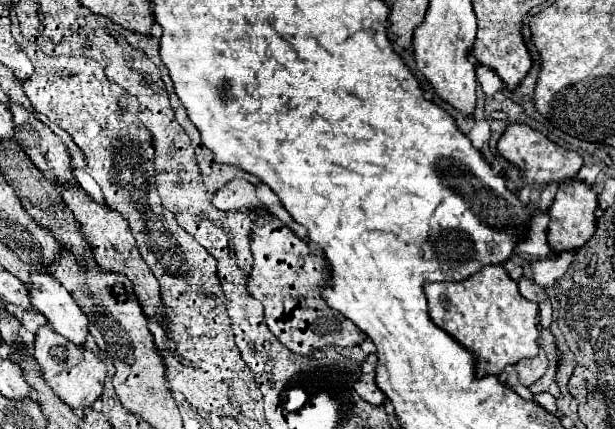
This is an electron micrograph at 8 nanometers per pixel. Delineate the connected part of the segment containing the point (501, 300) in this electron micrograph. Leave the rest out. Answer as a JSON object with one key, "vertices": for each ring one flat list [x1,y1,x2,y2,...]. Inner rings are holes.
{"vertices":[[485,266,477,274,461,280,461,282,433,282,425,286,425,296,429,300,429,316,431,320,451,334,457,342,467,346,479,358,479,376,485,374,501,374,507,364,515,364,521,358,533,358,539,350,537,338,537,304,525,300,519,294,517,284,509,278,503,266]]}

